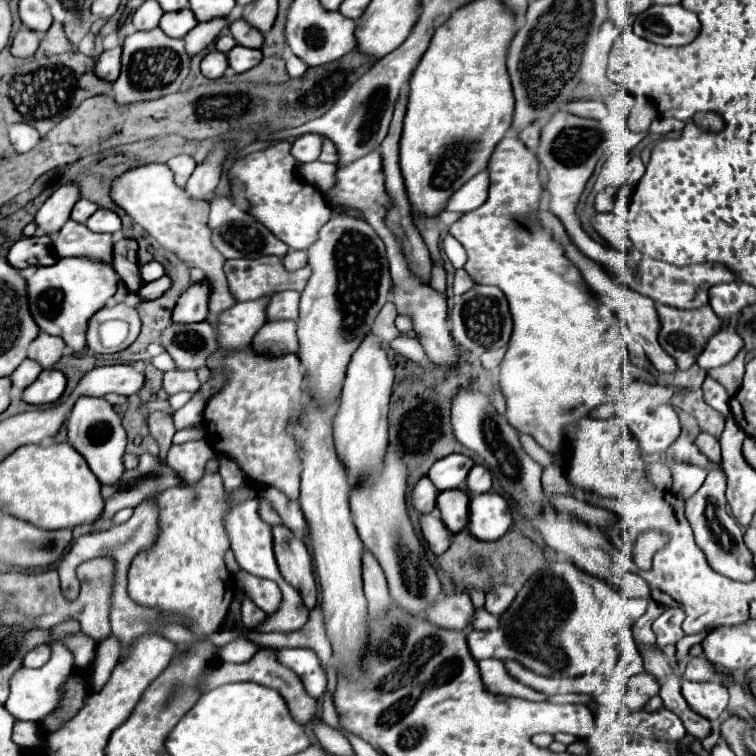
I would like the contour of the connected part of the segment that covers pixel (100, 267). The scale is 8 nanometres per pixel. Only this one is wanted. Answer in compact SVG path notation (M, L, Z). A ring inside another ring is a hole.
M66 257L50 267L38 267L36 273L26 279L28 307L40 331L62 337L68 353L80 353L86 347L90 317L108 303L108 299L116 293L116 285L118 273L110 265L94 263L94 259Z

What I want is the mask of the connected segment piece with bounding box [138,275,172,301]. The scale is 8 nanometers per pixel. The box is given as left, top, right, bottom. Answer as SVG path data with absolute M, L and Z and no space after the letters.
M164 275L164 277L160 277L160 279L152 281L152 283L146 283L146 285L138 291L138 297L140 297L140 299L146 299L146 301L158 299L158 297L162 297L170 287L172 287L172 279L170 279L168 275Z

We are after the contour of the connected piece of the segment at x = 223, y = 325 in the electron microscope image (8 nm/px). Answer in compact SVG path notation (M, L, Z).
M268 299L236 303L218 315L218 343L222 349L240 351L252 343L254 333L266 323L264 311Z

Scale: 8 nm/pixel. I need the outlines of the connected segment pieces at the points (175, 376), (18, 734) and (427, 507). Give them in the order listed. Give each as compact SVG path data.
M166 371L164 373L164 391L168 395L180 393L180 391L196 393L198 389L200 389L200 381L196 377L196 371Z
M16 721L13 726L12 740L20 747L38 747L42 745L42 737L36 723Z
M422 477L416 483L410 497L412 497L412 505L416 507L418 513L430 513L436 507L436 495L438 495L438 489L434 487L434 483L428 477Z

